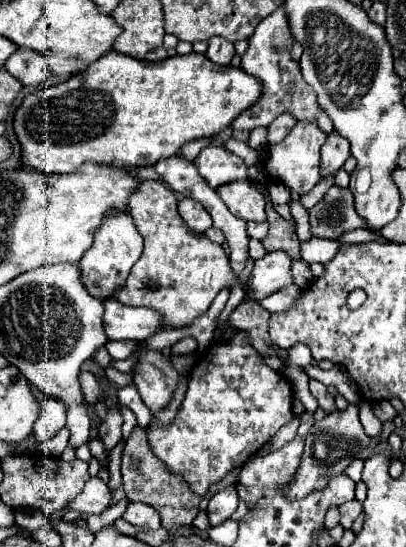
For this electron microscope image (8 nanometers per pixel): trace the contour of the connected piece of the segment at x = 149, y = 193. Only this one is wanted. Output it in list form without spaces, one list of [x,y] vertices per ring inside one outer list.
[[[140,180],[138,188],[134,190],[130,198],[130,214],[134,216],[134,224],[144,236],[144,254],[132,266],[124,288],[118,288],[114,292],[114,298],[118,302],[124,302],[128,306],[146,306],[158,312],[164,322],[162,330],[180,330],[180,328],[190,326],[196,318],[208,312],[212,300],[216,298],[220,290],[232,288],[238,280],[238,276],[228,266],[228,256],[224,248],[220,244],[210,242],[206,234],[196,234],[188,230],[182,218],[178,216],[176,206],[178,206],[178,198],[170,188],[166,188],[166,184],[162,184],[160,180]]]

